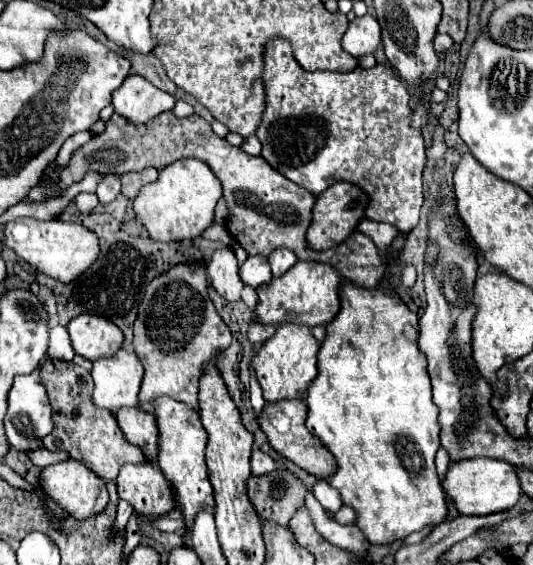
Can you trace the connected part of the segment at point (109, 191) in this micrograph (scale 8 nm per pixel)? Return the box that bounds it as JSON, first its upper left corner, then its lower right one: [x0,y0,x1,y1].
[96,174,120,204]

